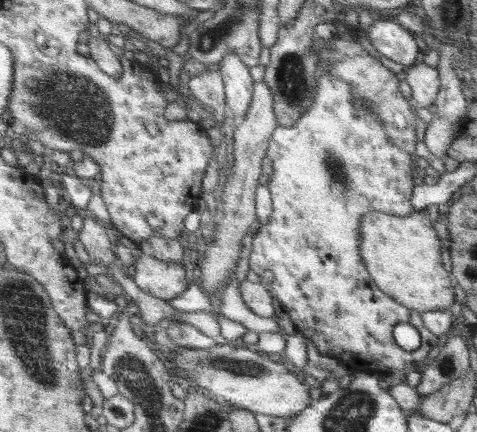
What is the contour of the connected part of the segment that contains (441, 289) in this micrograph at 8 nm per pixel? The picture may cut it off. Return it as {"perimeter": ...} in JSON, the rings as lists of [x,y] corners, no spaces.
{"perimeter":[[[426,209],[413,211],[410,215],[404,216],[371,211],[361,219],[361,258],[365,263],[365,268],[373,276],[373,282],[386,292],[386,295],[393,296],[398,303],[405,304],[406,307],[413,308],[422,315],[427,311],[459,308],[458,283],[452,275],[450,257],[442,249],[438,227],[434,227],[434,223],[430,222],[430,215]]]}

